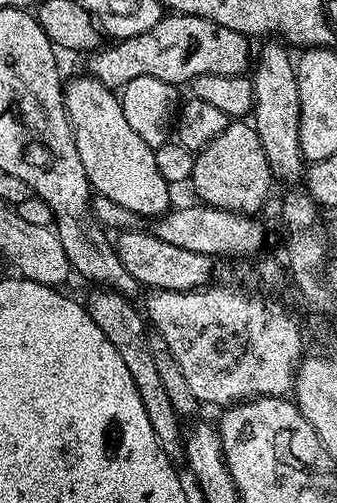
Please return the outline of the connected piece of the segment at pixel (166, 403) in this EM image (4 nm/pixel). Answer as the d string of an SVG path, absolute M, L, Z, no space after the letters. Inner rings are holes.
M95 287L85 300L87 313L105 331L105 339L117 347L117 355L125 359L125 367L129 367L129 375L133 375L133 383L137 383L137 391L141 395L141 403L145 403L145 411L149 411L149 419L153 423L153 435L161 443L165 455L172 461L179 463L185 457L185 429L179 426L179 413L171 402L171 393L159 374L159 361L151 350L151 341L147 338L149 325L144 314L135 310L135 301L132 298L121 295L115 289Z

